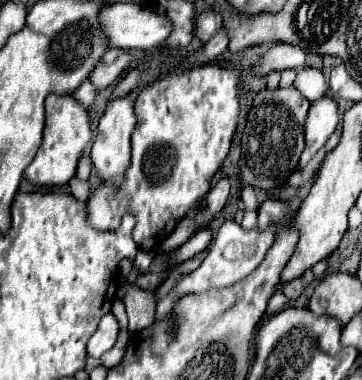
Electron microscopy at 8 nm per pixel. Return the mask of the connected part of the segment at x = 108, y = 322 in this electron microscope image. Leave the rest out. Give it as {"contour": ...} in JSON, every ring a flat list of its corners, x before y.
{"contour":[[106,314,100,320,98,330,94,332,94,336,88,340,88,356,102,358,102,354,108,352,114,346,116,334,118,334,118,322,112,314]]}

